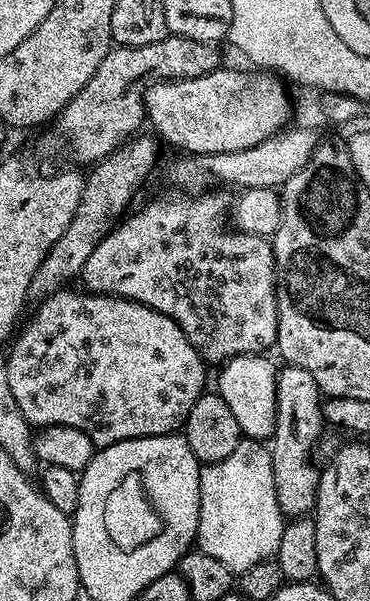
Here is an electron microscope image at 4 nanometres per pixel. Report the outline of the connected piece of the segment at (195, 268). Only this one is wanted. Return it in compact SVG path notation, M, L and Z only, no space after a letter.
M210 190L200 194L176 194L177 196L169 196L166 200L153 201L146 208L135 213L134 216L126 215L116 227L106 232L98 245L91 251L90 257L81 268L79 277L80 283L85 283L86 285L82 285L90 293L121 296L124 300L134 300L140 304L146 304L148 308L153 308L156 312L170 316L181 327L183 334L187 334L187 338L195 346L195 350L201 355L201 359L209 366L213 366L213 364L220 366L236 356L255 356L264 353L269 350L265 348L272 349L277 342L279 301L277 299L277 267L273 261L273 245L264 236L252 236L246 232L238 233L230 228L231 200L228 200L224 194L226 195L221 190Z

